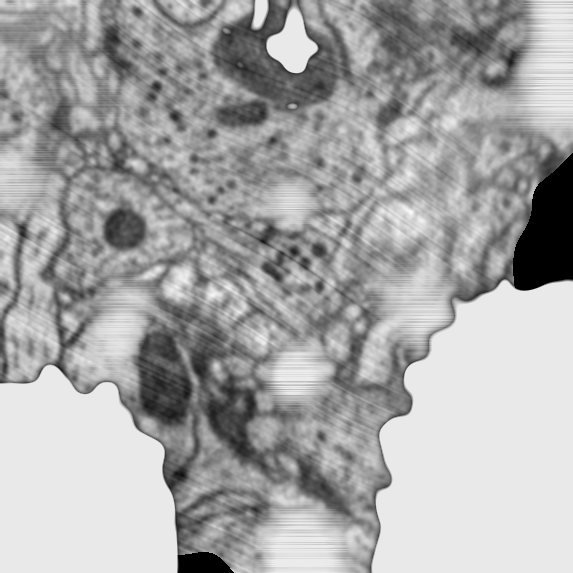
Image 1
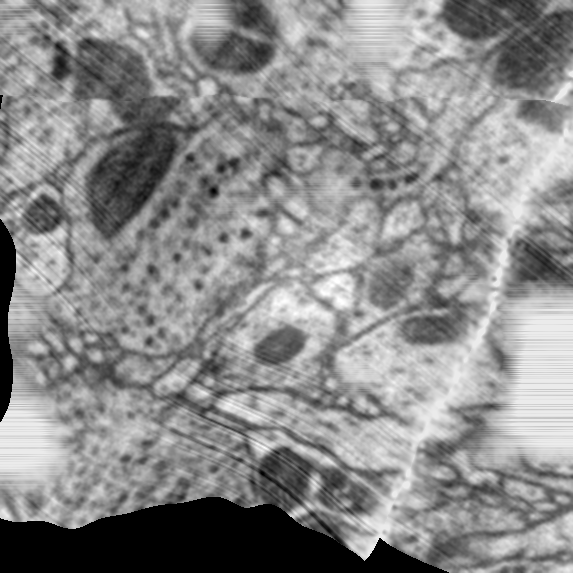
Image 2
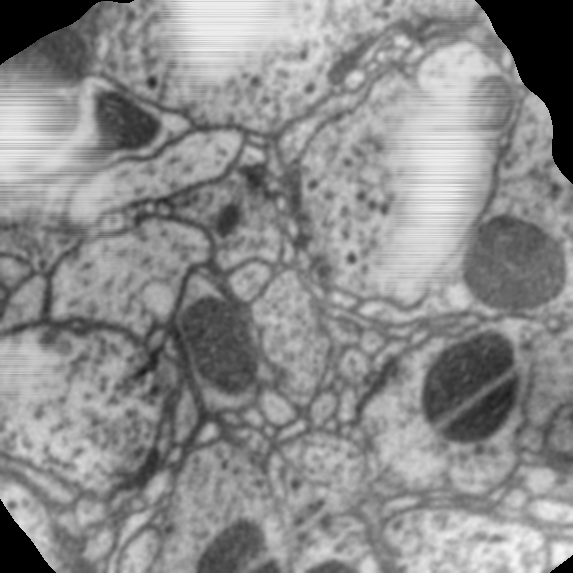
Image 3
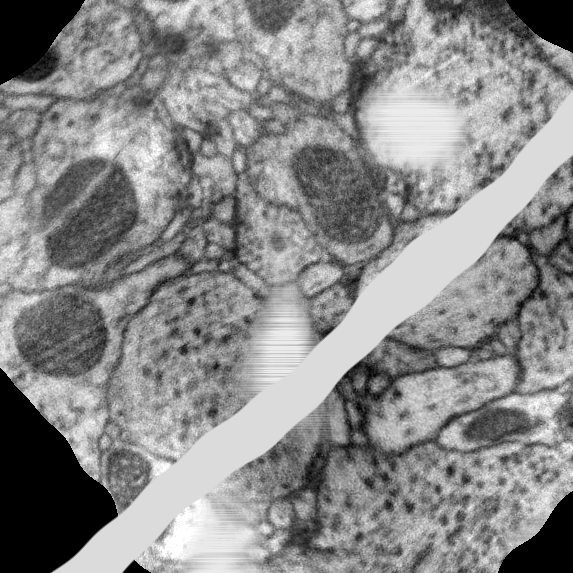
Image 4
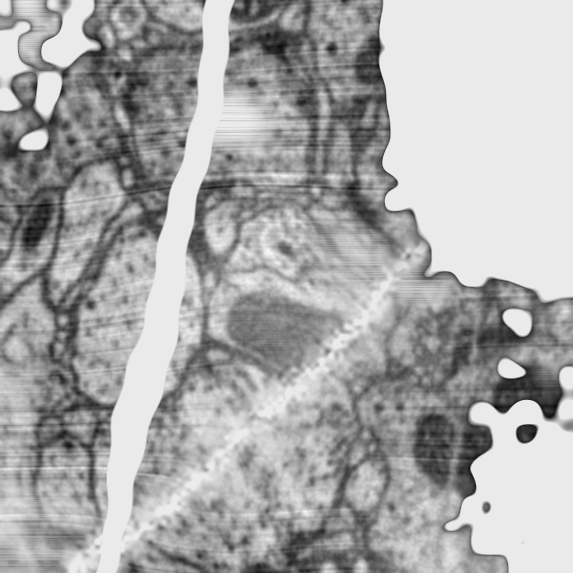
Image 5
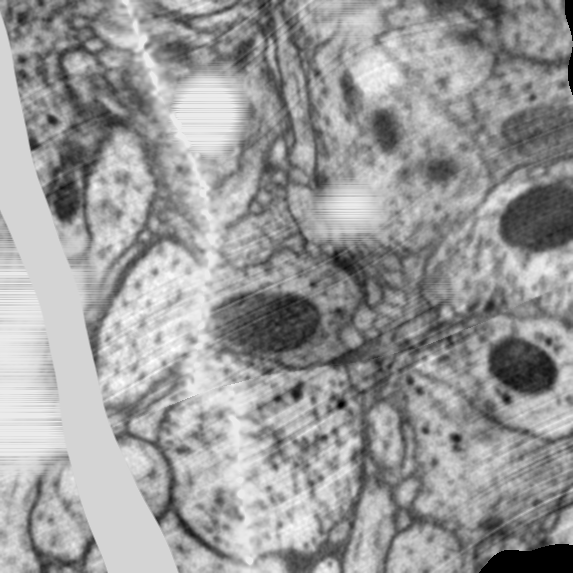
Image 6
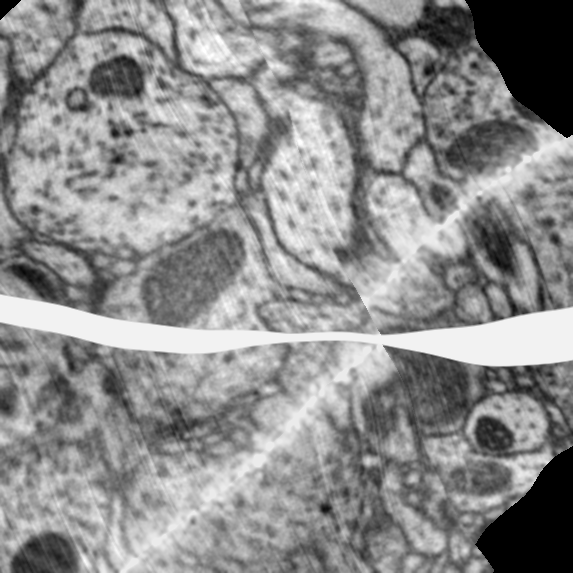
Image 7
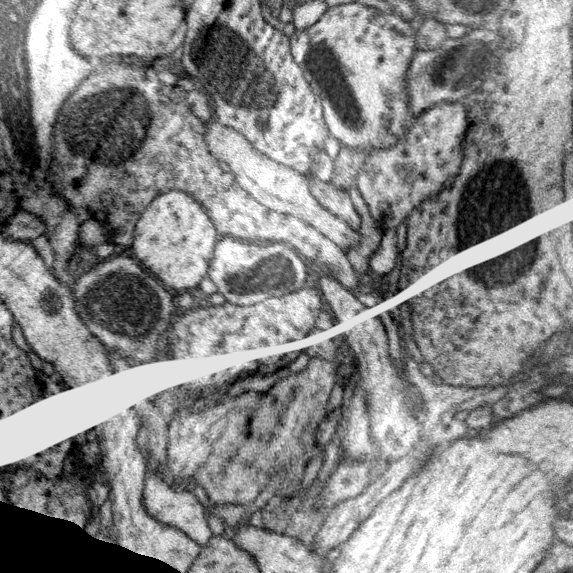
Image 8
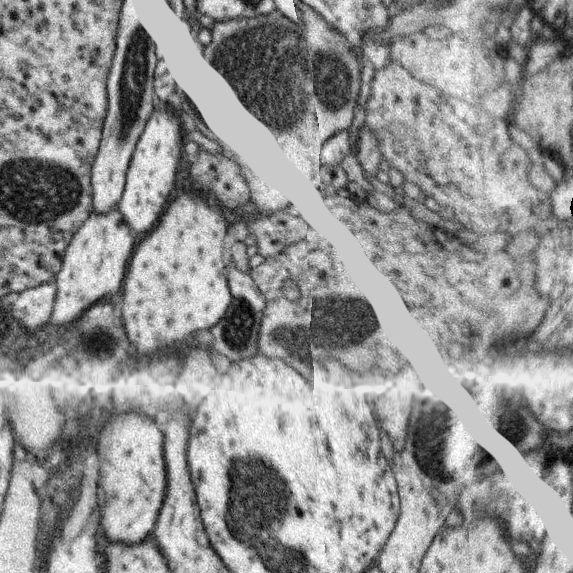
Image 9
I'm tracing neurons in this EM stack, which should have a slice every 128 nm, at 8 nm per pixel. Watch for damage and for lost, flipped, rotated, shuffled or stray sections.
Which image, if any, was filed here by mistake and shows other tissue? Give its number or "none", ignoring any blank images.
8

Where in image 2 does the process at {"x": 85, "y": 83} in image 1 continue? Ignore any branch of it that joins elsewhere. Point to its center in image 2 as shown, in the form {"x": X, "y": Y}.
{"x": 134, "y": 370}

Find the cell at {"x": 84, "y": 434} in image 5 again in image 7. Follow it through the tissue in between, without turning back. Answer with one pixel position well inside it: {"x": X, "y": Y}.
{"x": 254, "y": 126}

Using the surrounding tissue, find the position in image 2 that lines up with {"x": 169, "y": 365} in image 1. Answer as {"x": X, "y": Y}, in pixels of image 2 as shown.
{"x": 433, "y": 325}

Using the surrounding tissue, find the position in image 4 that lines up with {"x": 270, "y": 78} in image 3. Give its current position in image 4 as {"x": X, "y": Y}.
{"x": 395, "y": 514}

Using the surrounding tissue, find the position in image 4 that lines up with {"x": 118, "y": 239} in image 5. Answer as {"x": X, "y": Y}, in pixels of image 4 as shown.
{"x": 382, "y": 365}

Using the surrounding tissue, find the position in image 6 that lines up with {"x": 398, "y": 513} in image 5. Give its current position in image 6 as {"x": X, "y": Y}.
{"x": 420, "y": 473}

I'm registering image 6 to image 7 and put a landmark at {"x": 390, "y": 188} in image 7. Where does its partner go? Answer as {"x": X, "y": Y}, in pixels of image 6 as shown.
{"x": 116, "y": 224}

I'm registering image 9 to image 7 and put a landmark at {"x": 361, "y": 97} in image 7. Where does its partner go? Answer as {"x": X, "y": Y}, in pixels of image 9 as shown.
{"x": 93, "y": 325}

